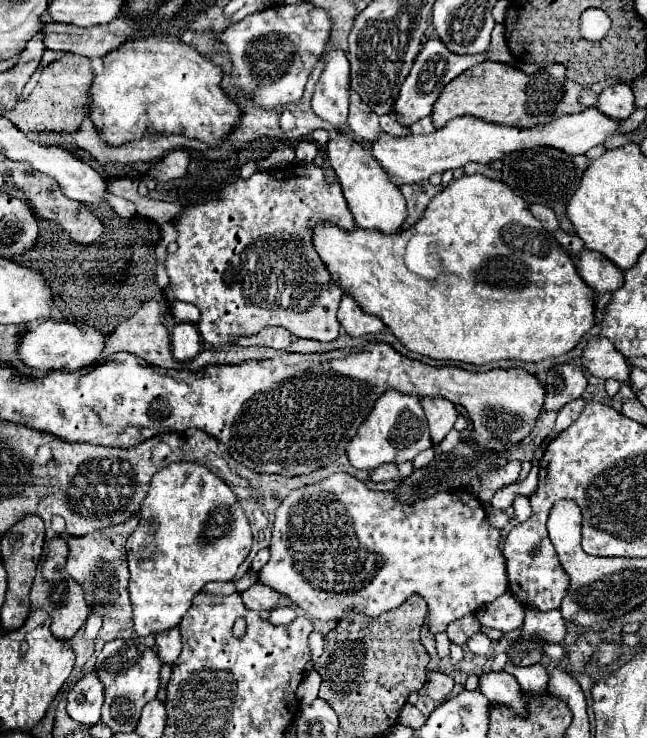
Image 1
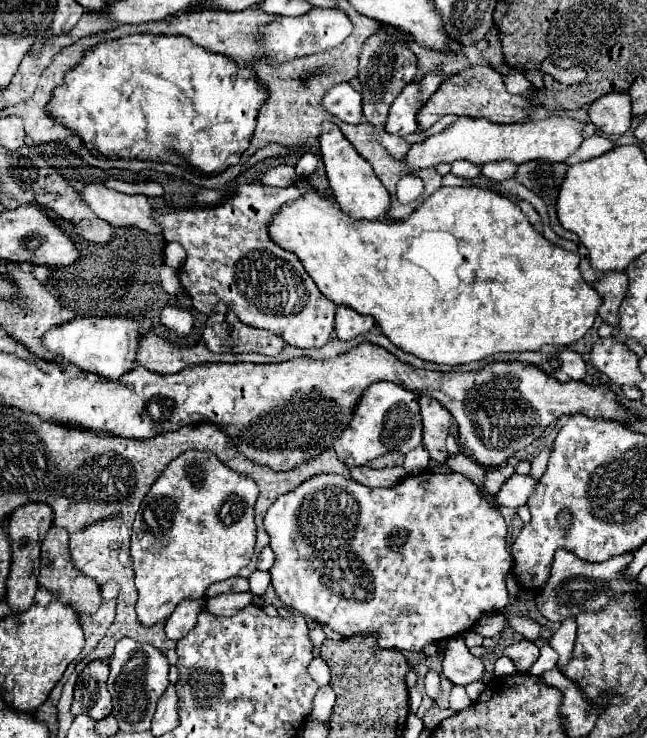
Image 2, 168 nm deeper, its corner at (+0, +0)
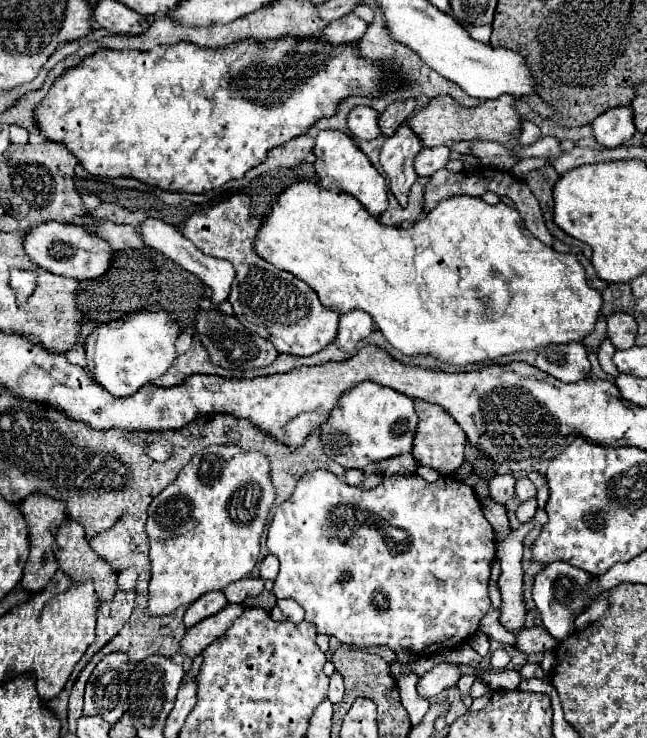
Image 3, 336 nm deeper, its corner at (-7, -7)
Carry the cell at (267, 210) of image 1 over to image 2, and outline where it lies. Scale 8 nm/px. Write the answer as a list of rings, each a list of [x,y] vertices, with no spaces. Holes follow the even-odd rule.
[[[302,179],[298,185],[290,187],[268,187],[262,183],[244,183],[236,185],[234,193],[220,205],[208,209],[192,209],[192,211],[174,211],[174,213],[158,213],[152,211],[154,219],[162,227],[162,235],[166,241],[176,241],[186,249],[186,261],[178,269],[180,289],[194,301],[194,309],[206,315],[214,313],[216,303],[228,305],[236,317],[250,327],[266,329],[280,335],[288,345],[294,347],[322,347],[330,341],[334,333],[334,313],[336,303],[320,293],[314,279],[302,267],[302,261],[292,253],[282,249],[270,239],[268,225],[282,205],[296,201],[306,193],[320,193],[310,185],[310,181]]]

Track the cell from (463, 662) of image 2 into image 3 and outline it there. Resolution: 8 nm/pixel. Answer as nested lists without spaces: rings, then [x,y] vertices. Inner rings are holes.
[[[437,664],[419,678],[417,692],[425,698],[433,698],[439,692],[455,686],[459,676],[461,676],[461,672],[455,664]]]

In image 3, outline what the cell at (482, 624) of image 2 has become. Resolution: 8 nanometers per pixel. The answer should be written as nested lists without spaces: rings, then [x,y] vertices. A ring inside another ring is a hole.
[[[491,608],[491,610],[481,618],[479,630],[481,630],[483,634],[487,634],[489,638],[499,640],[501,644],[509,644],[509,646],[515,646],[515,644],[517,644],[515,634],[509,632],[509,630],[505,630],[505,628],[499,624],[499,610],[495,610],[495,608]]]

